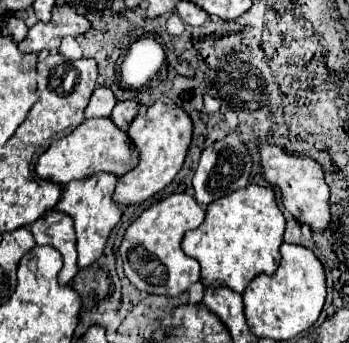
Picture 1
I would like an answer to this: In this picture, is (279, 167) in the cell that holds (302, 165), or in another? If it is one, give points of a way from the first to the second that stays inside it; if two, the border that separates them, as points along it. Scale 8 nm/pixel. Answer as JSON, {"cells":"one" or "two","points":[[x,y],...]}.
{"cells":"one","points":[[290,163]]}

